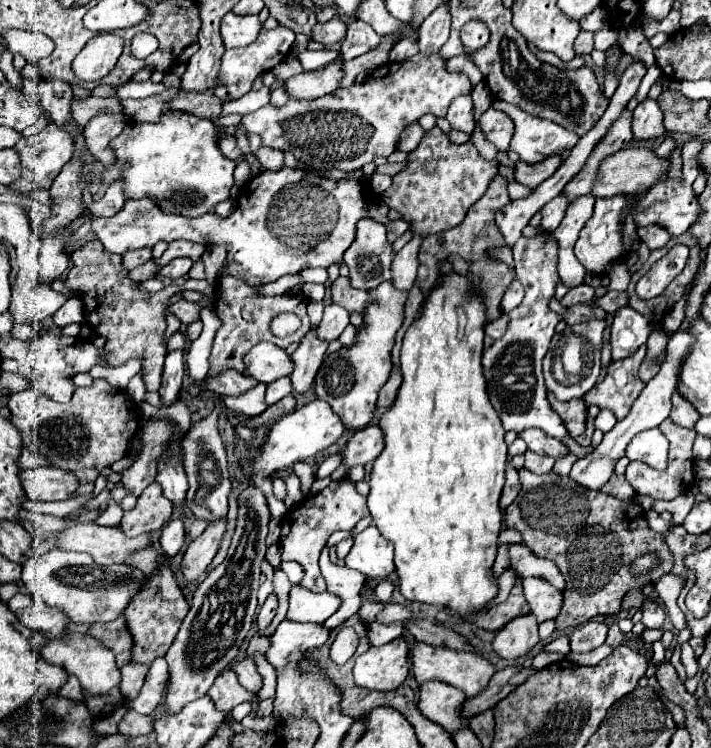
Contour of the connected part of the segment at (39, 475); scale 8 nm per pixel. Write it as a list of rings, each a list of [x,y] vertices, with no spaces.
[[[37,467],[21,471],[25,493],[33,501],[63,501],[77,493],[79,479],[65,469]]]

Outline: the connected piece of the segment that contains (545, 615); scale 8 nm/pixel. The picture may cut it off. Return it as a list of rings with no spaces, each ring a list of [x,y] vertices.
[[[541,577],[523,579],[523,589],[525,589],[525,599],[531,607],[531,613],[537,617],[539,623],[557,617],[563,601],[563,595],[559,589],[553,589]]]

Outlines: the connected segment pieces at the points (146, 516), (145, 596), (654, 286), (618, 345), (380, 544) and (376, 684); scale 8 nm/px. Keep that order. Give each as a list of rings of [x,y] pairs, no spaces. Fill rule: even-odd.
[[[151,483],[137,499],[137,505],[131,511],[125,511],[121,519],[121,529],[129,537],[137,537],[147,531],[159,531],[167,525],[171,513],[173,505],[163,495],[161,485]]]
[[[165,565],[165,569],[161,569],[161,573],[149,577],[149,585],[145,585],[141,595],[133,597],[133,605],[129,605],[129,609],[125,609],[125,613],[123,613],[125,621],[127,621],[127,629],[133,637],[131,661],[151,665],[157,657],[163,657],[167,653],[169,645],[173,643],[173,637],[177,635],[187,611],[189,611],[189,605],[181,593],[181,589],[177,587],[169,565]]]
[[[675,245],[663,259],[659,259],[651,271],[639,279],[637,295],[641,299],[653,299],[661,295],[665,288],[683,271],[687,263],[687,245]]]
[[[621,307],[615,313],[615,321],[611,325],[613,361],[631,357],[639,349],[639,345],[645,343],[645,337],[649,337],[649,333],[651,325],[645,323],[645,317],[641,317],[631,307]]]
[[[369,525],[353,539],[345,565],[361,571],[369,579],[385,579],[393,571],[393,545],[381,537],[375,525]]]
[[[397,637],[381,647],[369,647],[355,659],[355,683],[363,689],[391,691],[405,683],[409,675],[409,645]]]

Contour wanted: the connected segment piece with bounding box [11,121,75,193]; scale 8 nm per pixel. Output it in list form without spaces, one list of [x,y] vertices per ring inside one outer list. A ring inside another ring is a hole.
[[[53,121],[39,133],[39,135],[33,135],[33,137],[23,137],[15,149],[21,153],[21,161],[25,165],[25,173],[21,177],[21,181],[13,183],[11,187],[13,189],[19,189],[19,191],[35,191],[35,189],[49,189],[49,185],[53,183],[53,177],[59,173],[59,169],[73,157],[73,151],[75,151],[75,137],[55,125]]]

